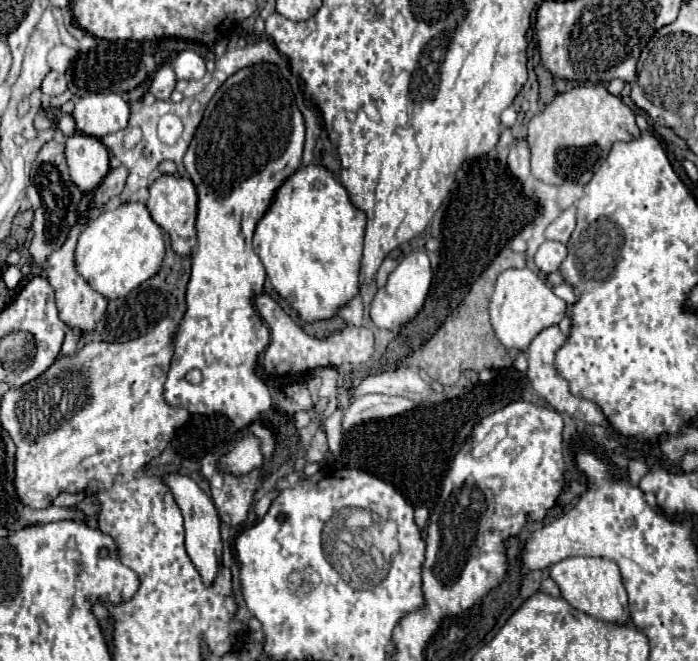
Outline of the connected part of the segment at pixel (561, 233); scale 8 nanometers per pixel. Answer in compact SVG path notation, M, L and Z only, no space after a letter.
M570 207L546 229L546 239L568 243L574 227L576 227L576 207Z

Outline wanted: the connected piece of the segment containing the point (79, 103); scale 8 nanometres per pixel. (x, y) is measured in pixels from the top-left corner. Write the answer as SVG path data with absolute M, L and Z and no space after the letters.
M94 93L76 99L72 117L80 133L100 139L108 133L124 129L128 125L130 109L124 97L116 93Z

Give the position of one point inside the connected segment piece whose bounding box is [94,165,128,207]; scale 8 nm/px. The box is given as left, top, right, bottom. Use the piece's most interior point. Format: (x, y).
(112, 186)

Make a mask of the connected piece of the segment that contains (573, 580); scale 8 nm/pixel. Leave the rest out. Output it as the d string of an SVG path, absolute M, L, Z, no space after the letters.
M568 557L550 567L550 577L556 581L562 597L574 609L610 623L626 623L630 619L626 589L622 585L620 569L614 561L604 557Z

